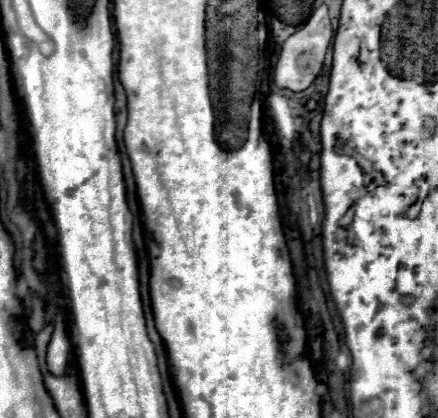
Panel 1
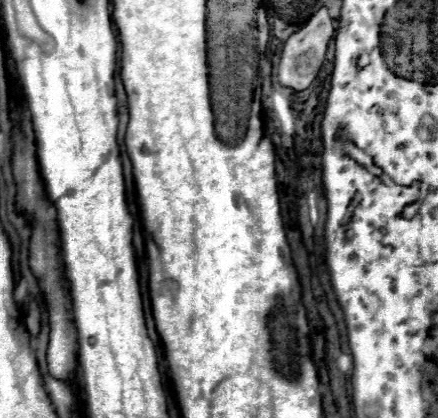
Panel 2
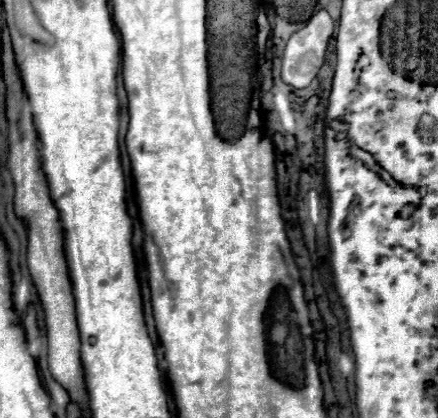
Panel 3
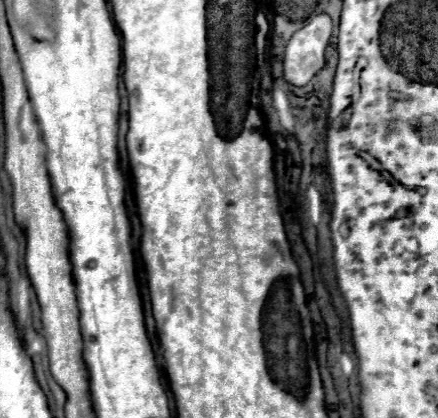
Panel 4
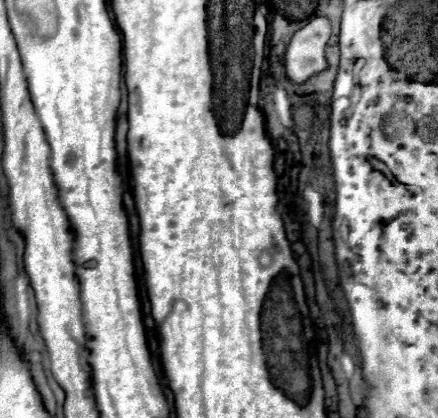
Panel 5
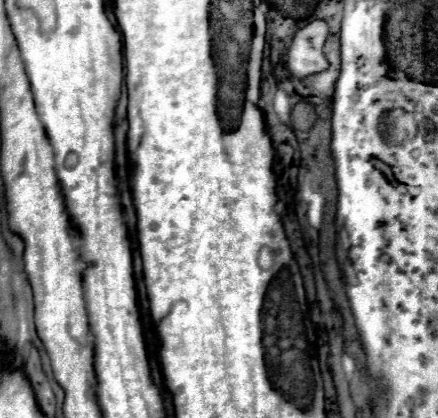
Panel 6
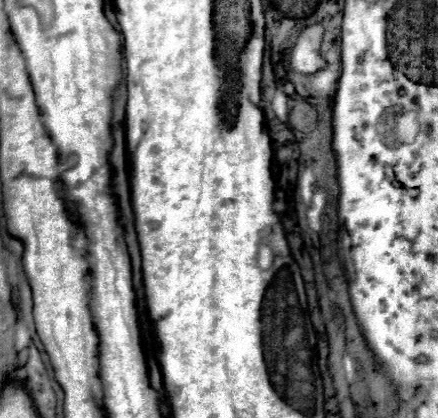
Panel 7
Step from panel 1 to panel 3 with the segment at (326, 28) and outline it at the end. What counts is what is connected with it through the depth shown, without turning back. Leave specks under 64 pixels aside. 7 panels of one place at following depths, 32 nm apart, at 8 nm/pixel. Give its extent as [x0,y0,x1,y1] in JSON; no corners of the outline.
[282,10,332,88]

